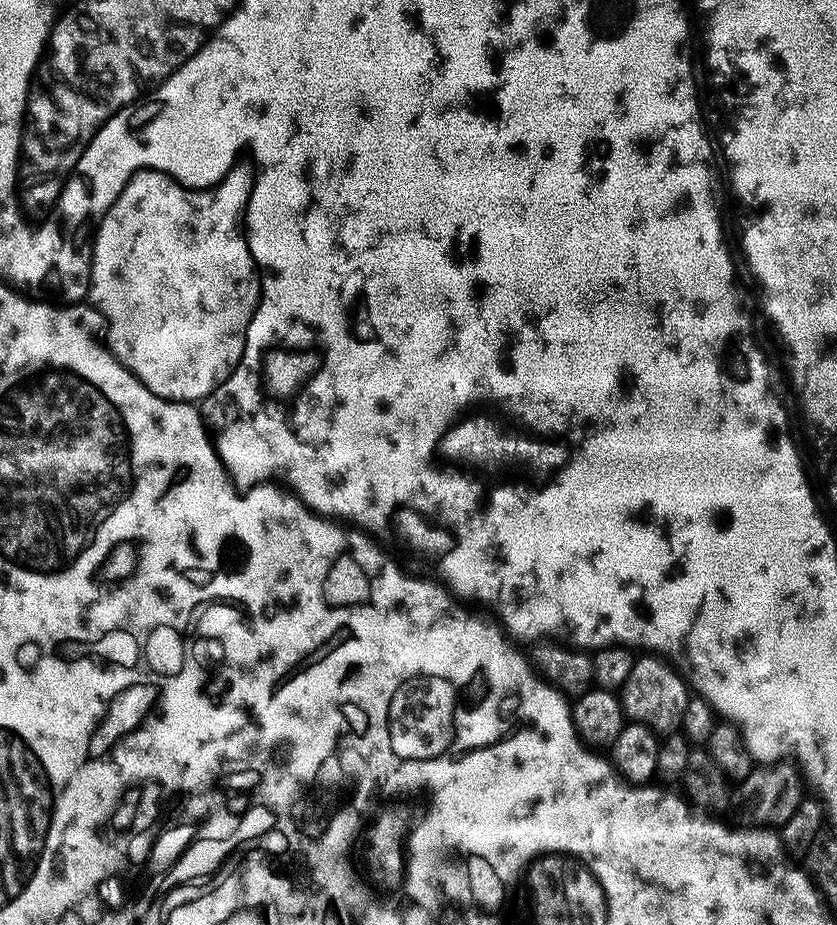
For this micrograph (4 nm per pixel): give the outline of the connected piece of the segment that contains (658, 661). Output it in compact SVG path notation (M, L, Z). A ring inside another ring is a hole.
M655 654L641 655L634 670L630 670L630 678L618 692L625 717L637 724L644 724L657 734L675 733L683 725L690 699L690 688L685 677L681 673L680 677L668 664L671 663Z

